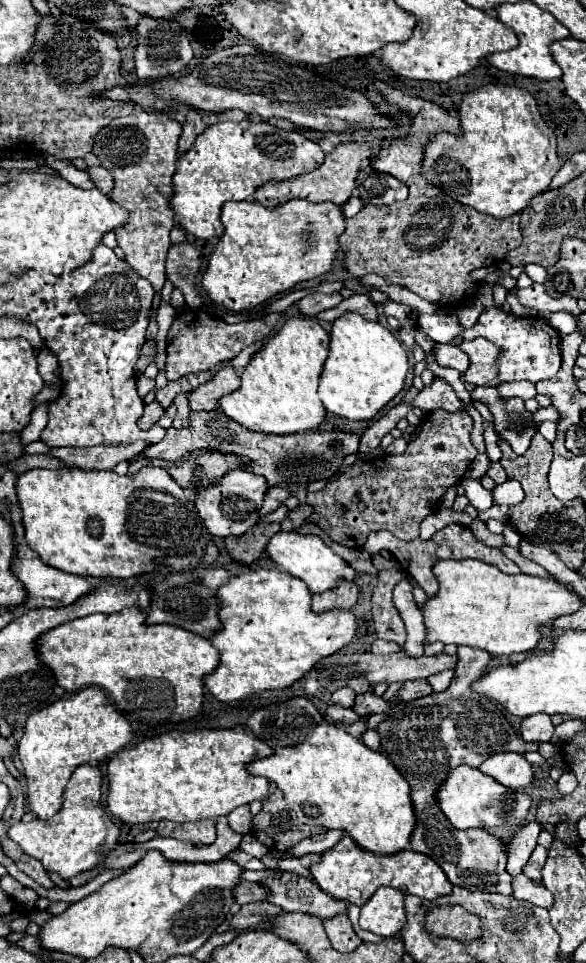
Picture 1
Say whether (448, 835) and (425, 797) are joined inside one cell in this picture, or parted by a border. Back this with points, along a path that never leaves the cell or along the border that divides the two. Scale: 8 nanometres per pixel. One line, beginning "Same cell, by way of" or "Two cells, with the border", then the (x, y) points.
Same cell, by way of (430, 821)

